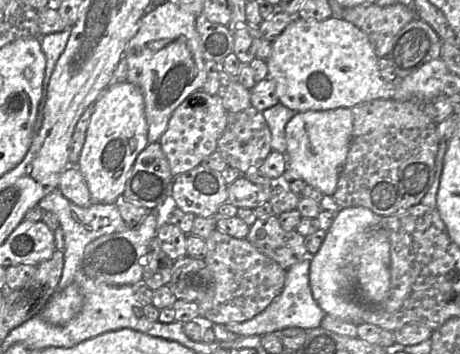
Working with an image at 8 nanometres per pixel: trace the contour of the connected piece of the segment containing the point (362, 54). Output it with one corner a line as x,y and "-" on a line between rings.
329,17
323,21
295,18
273,42
268,57
268,74
275,81
279,102
295,112
352,108
373,99
392,99
397,83
385,81
379,72
378,57
368,36
343,18

